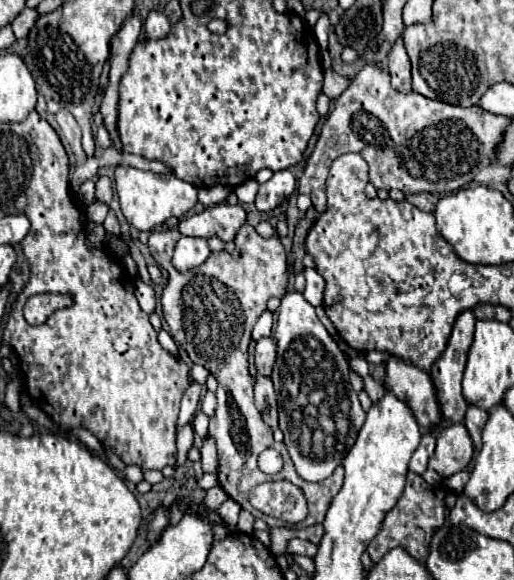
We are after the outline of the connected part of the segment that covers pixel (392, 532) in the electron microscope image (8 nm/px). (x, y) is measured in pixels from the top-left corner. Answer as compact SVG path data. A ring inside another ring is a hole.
M409 472L403 496L399 498L397 506L391 512L387 512L381 532L369 544L369 556L371 556L373 562L377 562L391 548L401 546L417 562L423 562L423 558L427 558L427 546L431 542L431 534L435 532L435 528L443 526L443 522L445 522L445 502L443 502L443 498L437 498L433 488L427 482L425 482L425 494L423 494L423 478L415 472Z

